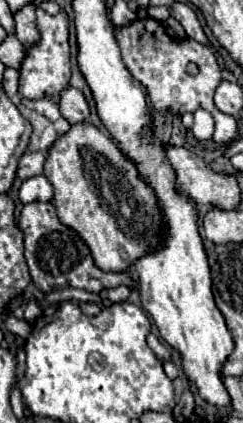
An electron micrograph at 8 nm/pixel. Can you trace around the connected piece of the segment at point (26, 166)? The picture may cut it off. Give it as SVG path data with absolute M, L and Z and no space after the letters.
M25 153L19 161L19 171L17 171L17 177L19 179L29 179L29 177L35 177L35 175L41 175L43 173L43 163L45 163L45 155L43 153Z

